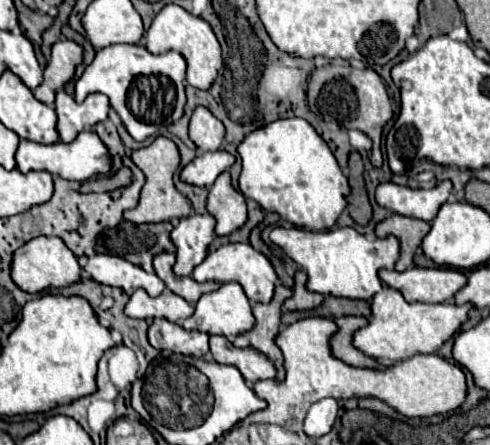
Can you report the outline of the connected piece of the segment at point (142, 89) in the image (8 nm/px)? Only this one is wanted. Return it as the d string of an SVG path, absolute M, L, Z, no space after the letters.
M109 45L97 51L91 65L75 83L75 101L83 103L87 95L103 93L121 117L127 133L135 141L159 135L161 125L171 117L179 121L185 113L185 59L177 51L163 55L149 53L143 45Z

